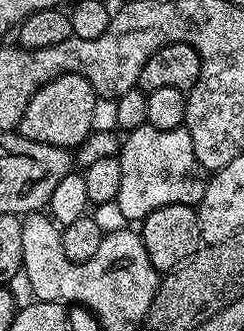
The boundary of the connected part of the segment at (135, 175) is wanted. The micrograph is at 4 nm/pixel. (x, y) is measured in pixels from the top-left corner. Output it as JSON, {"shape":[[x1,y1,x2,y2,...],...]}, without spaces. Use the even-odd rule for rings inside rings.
{"shape":[[146,123,131,131,125,138,127,140,121,141,120,151,117,153,120,162,120,194,117,202,127,222,134,222,134,220,141,222,148,214,152,214,152,210,160,210,160,206,177,204,197,206,202,201,208,176,201,162,196,158,190,131,186,127,176,130,156,130,151,124]]}

